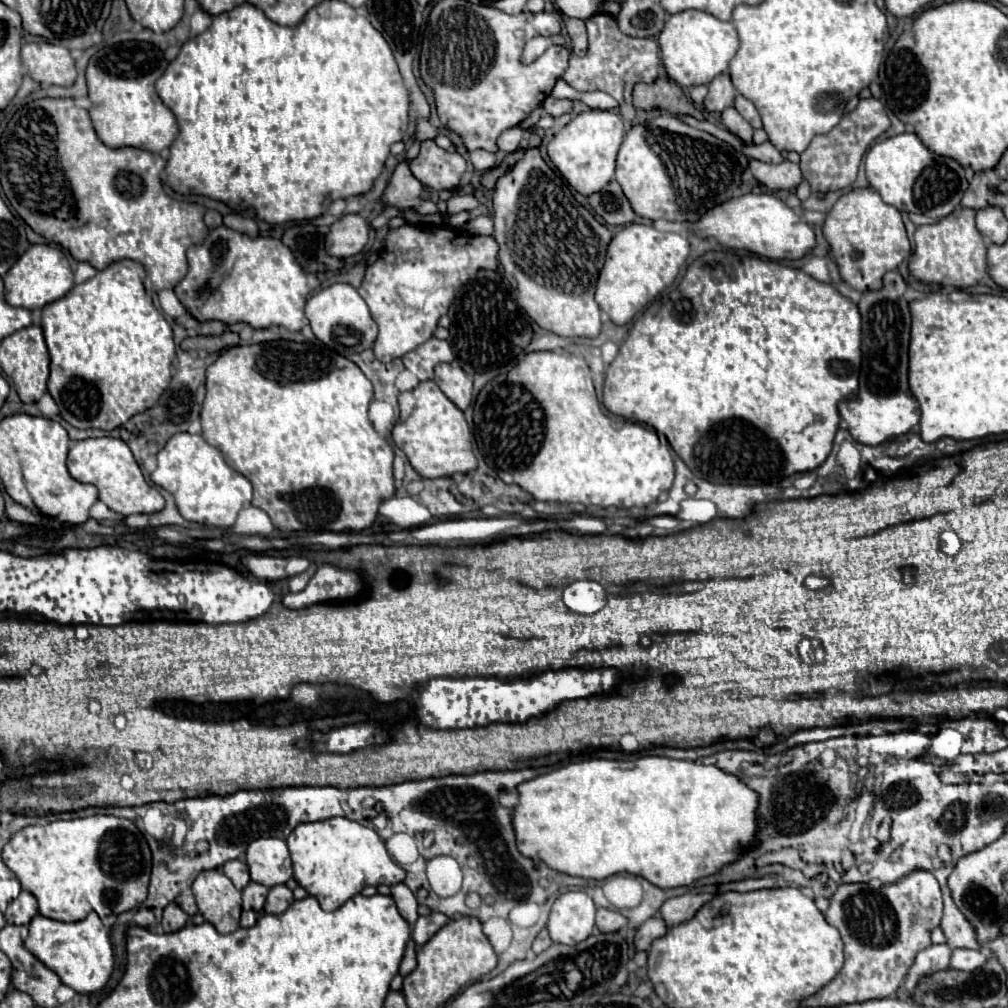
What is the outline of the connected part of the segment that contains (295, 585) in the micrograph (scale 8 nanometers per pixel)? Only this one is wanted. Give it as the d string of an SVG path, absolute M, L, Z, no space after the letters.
M311 564L303 574L293 576L293 578L291 578L291 592L301 592L301 590L307 586L309 578L315 574L315 570L317 570L317 566L315 566L315 564Z

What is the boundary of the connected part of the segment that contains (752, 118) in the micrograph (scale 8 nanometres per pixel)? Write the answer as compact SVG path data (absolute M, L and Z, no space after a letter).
M737 94L737 98L735 98L735 108L737 108L737 112L739 112L739 114L741 114L753 128L761 128L759 112L757 112L757 108L753 106L751 100L747 100L745 96Z

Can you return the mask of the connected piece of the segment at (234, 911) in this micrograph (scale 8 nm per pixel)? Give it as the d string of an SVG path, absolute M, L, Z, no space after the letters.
M203 870L193 882L193 896L203 918L221 934L231 934L239 928L241 890L221 870Z

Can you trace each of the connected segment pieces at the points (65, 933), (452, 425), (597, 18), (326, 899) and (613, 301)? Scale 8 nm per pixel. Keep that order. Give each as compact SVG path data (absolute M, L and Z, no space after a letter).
M91 912L85 920L71 924L57 922L37 914L29 924L25 948L31 954L35 954L35 958L39 958L47 968L51 968L61 978L63 984L67 984L79 994L91 994L101 990L107 984L115 964L109 930L103 926L95 912Z
M433 380L419 382L417 388L409 392L401 392L399 410L401 410L401 416L393 428L393 440L405 452L407 460L411 462L417 474L421 474L423 478L443 478L443 476L453 476L457 472L467 474L477 468L477 458L471 450L471 430L467 426L467 420L463 412L441 392L441 388Z
M593 14L587 20L589 50L585 56L571 56L563 80L577 92L601 90L611 94L619 102L621 116L633 120L637 110L631 104L631 92L637 82L653 82L659 72L659 44L651 38L631 38L617 28L617 22L609 14Z
M349 818L299 824L287 838L287 846L293 860L293 878L319 900L323 910L337 910L365 886L393 886L405 880L405 870L393 862L381 836Z
M629 224L623 226L611 240L605 256L603 270L599 272L599 282L595 290L595 302L599 308L611 318L613 324L625 326L633 320L633 316L649 302L653 300L659 292L663 292L679 274L679 268L687 260L689 254L689 240L677 232L659 232L651 224Z

